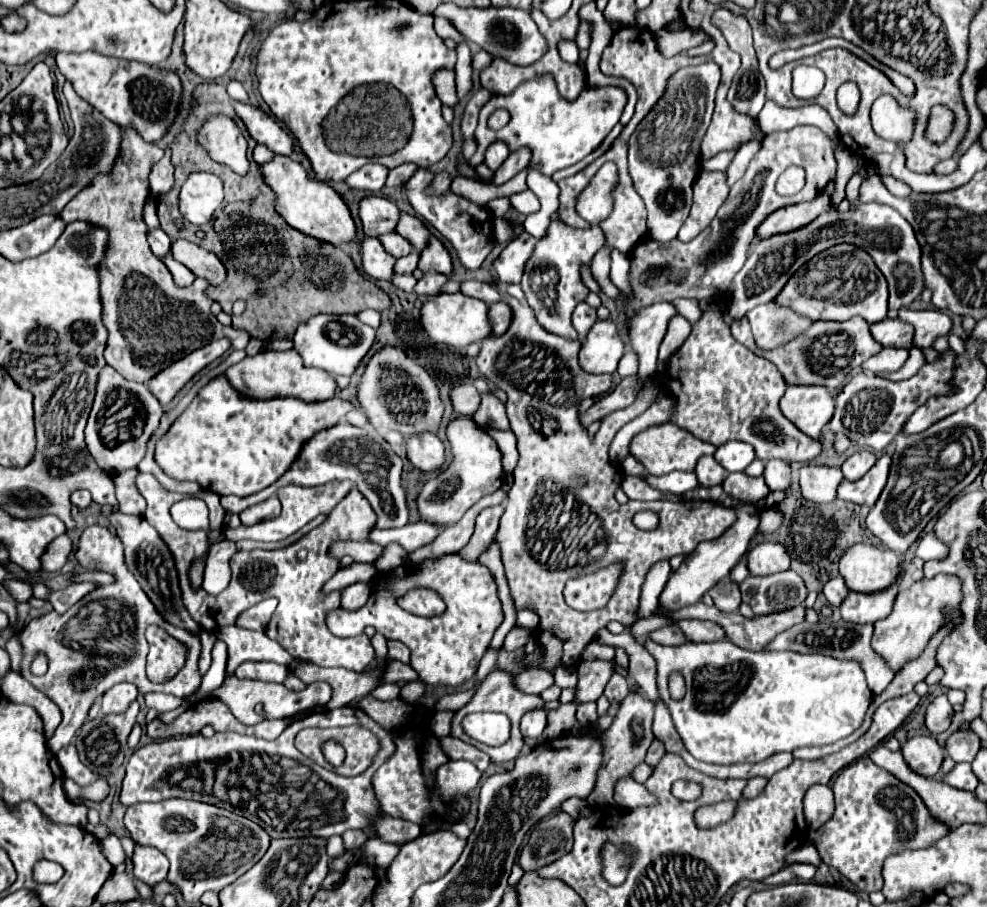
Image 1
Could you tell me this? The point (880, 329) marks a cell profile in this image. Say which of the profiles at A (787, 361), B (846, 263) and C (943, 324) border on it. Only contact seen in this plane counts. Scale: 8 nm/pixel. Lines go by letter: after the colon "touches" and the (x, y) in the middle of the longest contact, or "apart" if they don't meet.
A: touches (874, 337)
B: touches (879, 321)
C: touches (910, 325)

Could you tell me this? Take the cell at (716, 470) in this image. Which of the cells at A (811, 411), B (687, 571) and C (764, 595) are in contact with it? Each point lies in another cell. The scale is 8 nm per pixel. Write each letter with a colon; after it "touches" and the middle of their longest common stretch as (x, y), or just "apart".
A: apart
B: apart
C: apart

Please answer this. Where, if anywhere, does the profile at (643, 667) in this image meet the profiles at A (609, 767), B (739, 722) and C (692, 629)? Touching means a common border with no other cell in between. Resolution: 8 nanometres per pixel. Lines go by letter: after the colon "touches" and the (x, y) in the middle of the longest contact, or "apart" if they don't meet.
A: touches (647, 697)
B: touches (655, 668)
C: apart

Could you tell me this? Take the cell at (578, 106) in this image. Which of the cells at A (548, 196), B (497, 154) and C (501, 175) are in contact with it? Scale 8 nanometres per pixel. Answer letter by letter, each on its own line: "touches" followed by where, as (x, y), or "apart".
A: touches (540, 171)
B: touches (494, 142)
C: touches (530, 151)

